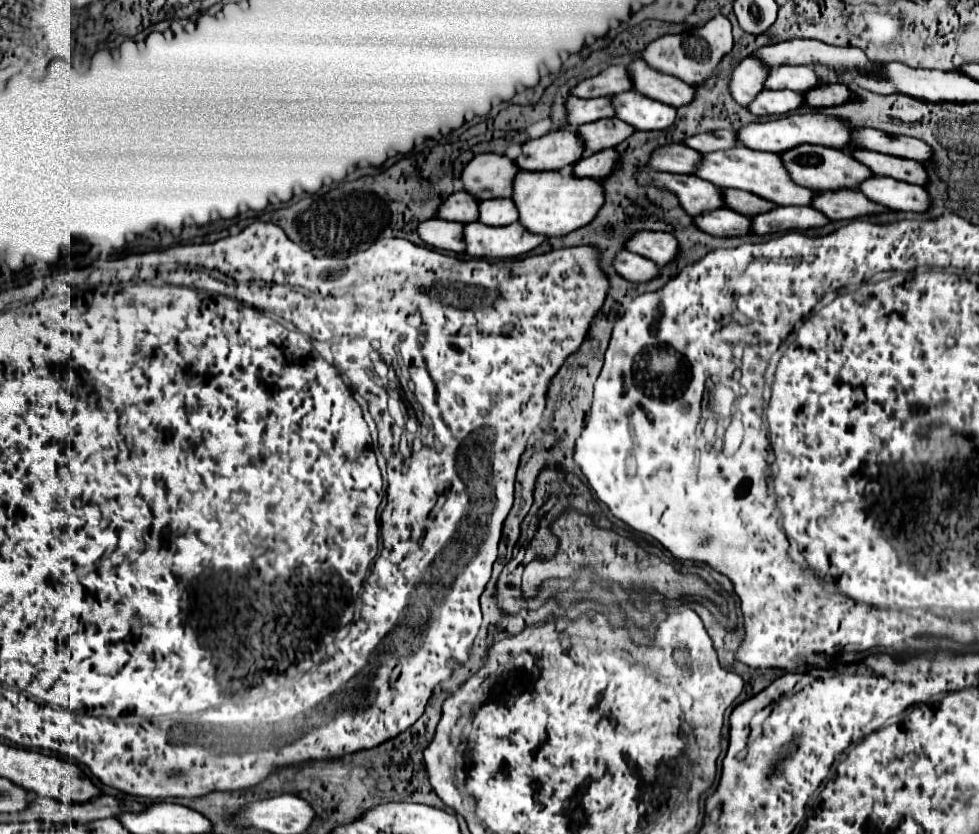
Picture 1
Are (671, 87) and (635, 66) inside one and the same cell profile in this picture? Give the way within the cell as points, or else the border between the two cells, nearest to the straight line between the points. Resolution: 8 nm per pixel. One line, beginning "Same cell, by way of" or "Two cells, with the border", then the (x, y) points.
Same cell, by way of (653, 79)

